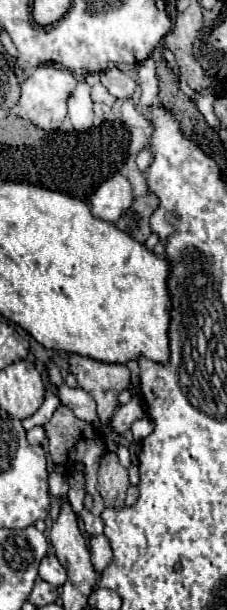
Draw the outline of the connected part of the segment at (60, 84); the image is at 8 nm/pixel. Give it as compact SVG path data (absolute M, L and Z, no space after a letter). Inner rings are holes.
M37 67L23 83L21 83L21 105L27 109L27 117L33 121L35 127L45 131L57 131L63 127L67 117L67 99L71 91L75 89L77 79L67 69L55 69L55 67Z

